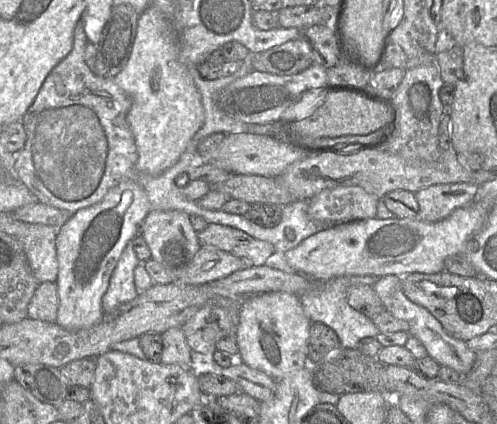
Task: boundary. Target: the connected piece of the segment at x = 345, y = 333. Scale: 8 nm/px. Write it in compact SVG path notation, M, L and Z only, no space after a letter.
M371 275L341 276L326 282L314 281L316 283L323 284L323 286L321 286L320 288L302 293L299 296L299 298L306 316L309 318L309 320L312 323L322 323L328 326L329 328L331 328L336 333L340 341L341 349L357 349L357 345L361 339L366 337L376 338L376 336L380 333L380 331L369 317L360 313L359 311L355 310L349 305L347 301L347 291L351 286L355 284L362 284L362 285L367 285L372 287L378 281L379 278L380 277L371 276Z

